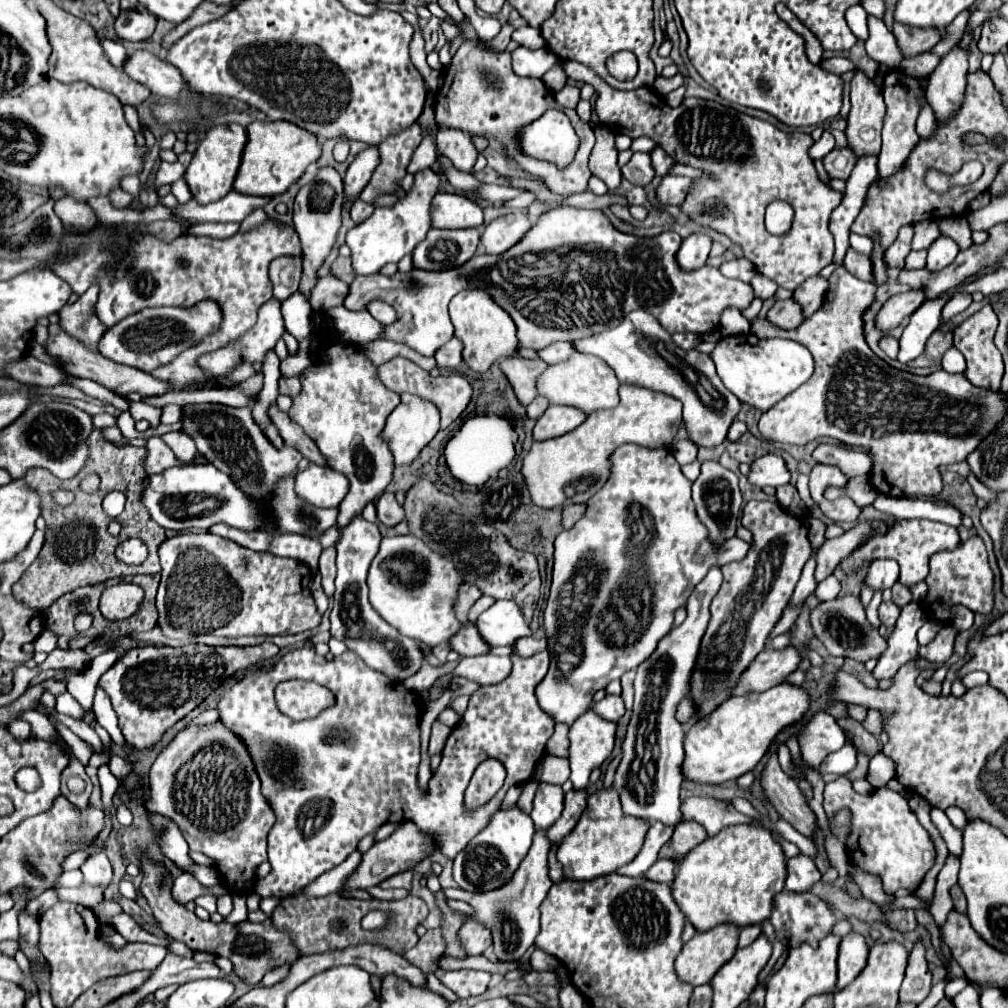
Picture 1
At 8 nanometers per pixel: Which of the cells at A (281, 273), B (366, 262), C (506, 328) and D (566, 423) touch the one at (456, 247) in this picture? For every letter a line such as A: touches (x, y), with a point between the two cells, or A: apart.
A: apart
B: touches (422, 240)
C: apart
D: apart

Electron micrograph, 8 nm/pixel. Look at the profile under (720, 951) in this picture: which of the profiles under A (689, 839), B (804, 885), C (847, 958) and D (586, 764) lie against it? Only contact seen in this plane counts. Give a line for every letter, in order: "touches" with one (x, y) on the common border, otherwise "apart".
A: apart
B: apart
C: apart
D: apart

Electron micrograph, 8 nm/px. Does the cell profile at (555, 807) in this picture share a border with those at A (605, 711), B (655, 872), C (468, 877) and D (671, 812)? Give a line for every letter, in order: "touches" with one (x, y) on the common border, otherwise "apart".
A: apart
B: apart
C: touches (532, 819)
D: apart

